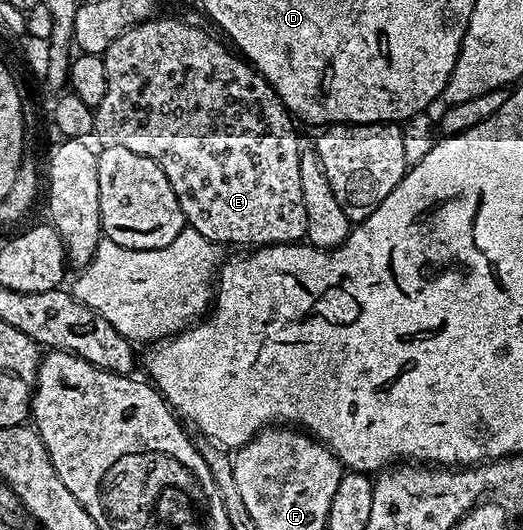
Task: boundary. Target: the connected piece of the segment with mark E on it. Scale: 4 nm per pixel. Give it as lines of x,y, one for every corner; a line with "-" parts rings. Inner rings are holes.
152,17
144,23
138,23
133,29
121,33
121,37
117,37
117,41
113,41
113,45
109,45
109,49
102,55
105,61
105,74
109,77
109,89
106,90
101,105
94,108
94,134
100,135
106,146
121,145
123,149
133,149
133,153
141,153
141,157
149,157
157,161
161,173
169,177
169,185
173,185
173,193
177,193
177,201
181,205
186,226
201,233
201,237
205,237
209,242
220,245
240,243
243,246
240,248
243,249
252,245
266,247
273,243
300,242
306,236
307,222
305,201
301,197
301,161
299,160
301,144
295,133
296,120
291,112
279,99
277,92
264,81
262,75
246,59
236,54
222,38
214,39
205,28
198,27
195,23
186,23
183,19
159,18

